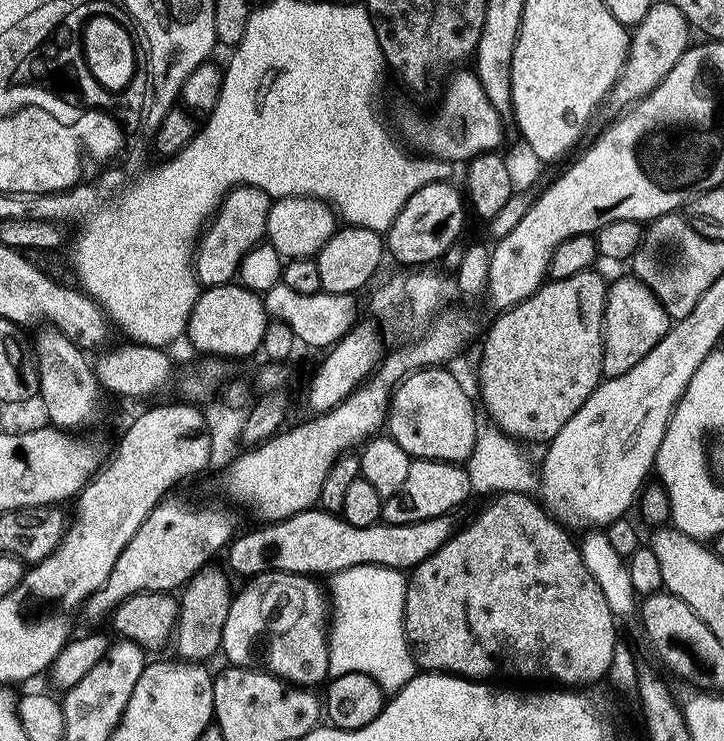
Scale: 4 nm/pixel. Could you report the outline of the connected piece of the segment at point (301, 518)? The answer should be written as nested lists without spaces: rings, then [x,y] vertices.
[[[313,506],[285,520],[261,523],[253,532],[244,532],[241,536],[239,533],[226,549],[226,568],[233,577],[243,578],[260,576],[263,572],[292,572],[295,576],[328,578],[363,564],[411,570],[430,558],[430,554],[438,551],[452,536],[452,518],[445,514],[416,520],[412,524],[377,522],[370,526],[350,526],[343,516]]]

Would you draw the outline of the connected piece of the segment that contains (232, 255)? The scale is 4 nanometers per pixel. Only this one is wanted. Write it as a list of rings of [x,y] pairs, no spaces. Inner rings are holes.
[[[239,186],[228,193],[215,213],[214,219],[207,225],[206,231],[199,241],[198,251],[194,256],[196,277],[201,285],[226,284],[237,279],[240,264],[246,253],[265,239],[267,215],[270,214],[270,208],[273,204],[273,197],[257,186]]]

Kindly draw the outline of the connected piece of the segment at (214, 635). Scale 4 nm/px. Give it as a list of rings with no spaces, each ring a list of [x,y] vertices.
[[[205,566],[188,581],[183,589],[180,618],[174,629],[174,648],[181,661],[208,662],[212,655],[221,651],[220,643],[224,637],[226,614],[232,605],[233,589],[228,589],[230,576],[223,567]]]

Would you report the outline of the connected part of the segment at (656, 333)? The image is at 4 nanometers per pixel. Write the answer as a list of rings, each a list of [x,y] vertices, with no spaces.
[[[625,274],[621,280],[612,280],[608,286],[608,297],[604,302],[604,376],[621,376],[630,370],[653,346],[668,332],[670,317],[643,280],[637,280],[631,274]]]

